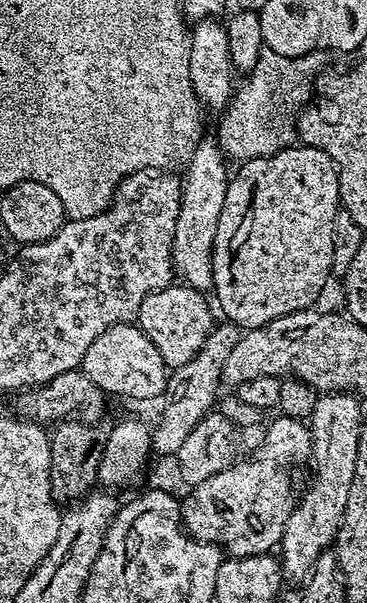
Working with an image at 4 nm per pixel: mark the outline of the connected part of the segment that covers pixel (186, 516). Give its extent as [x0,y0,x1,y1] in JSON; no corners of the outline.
[180,415,313,557]

